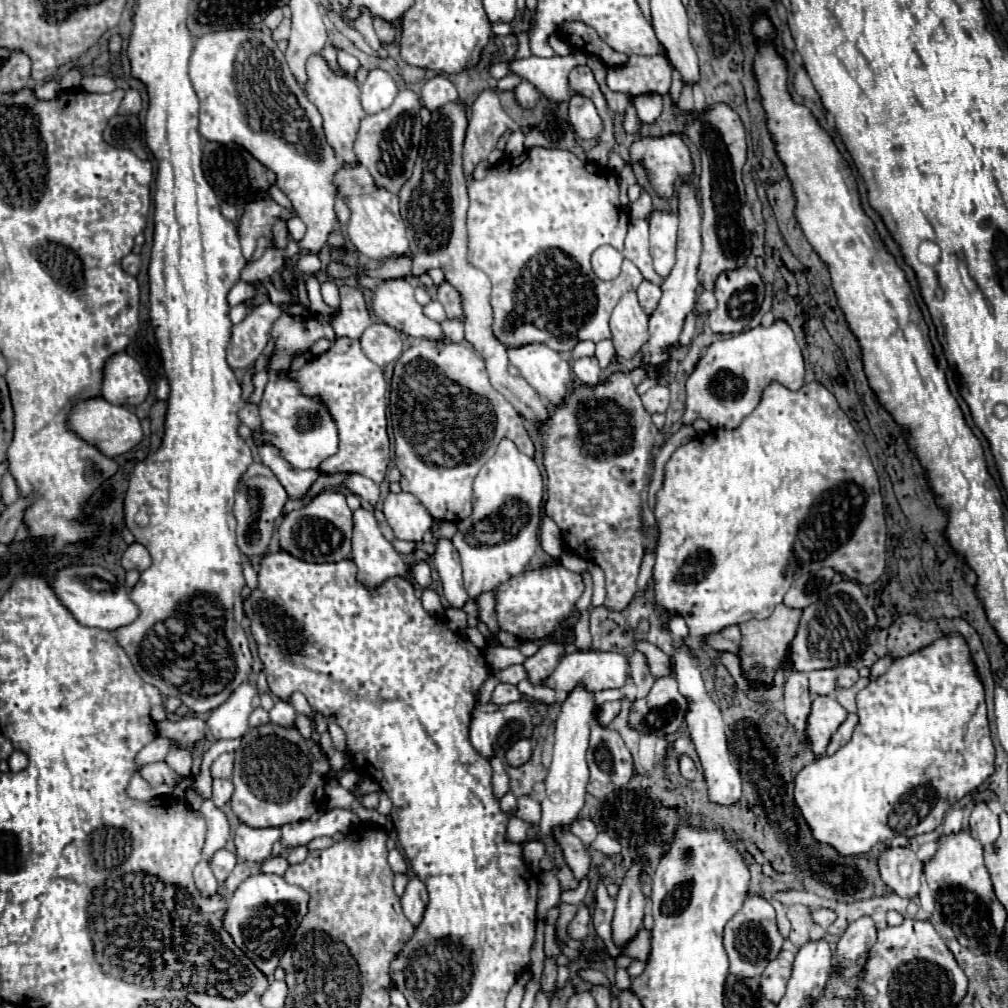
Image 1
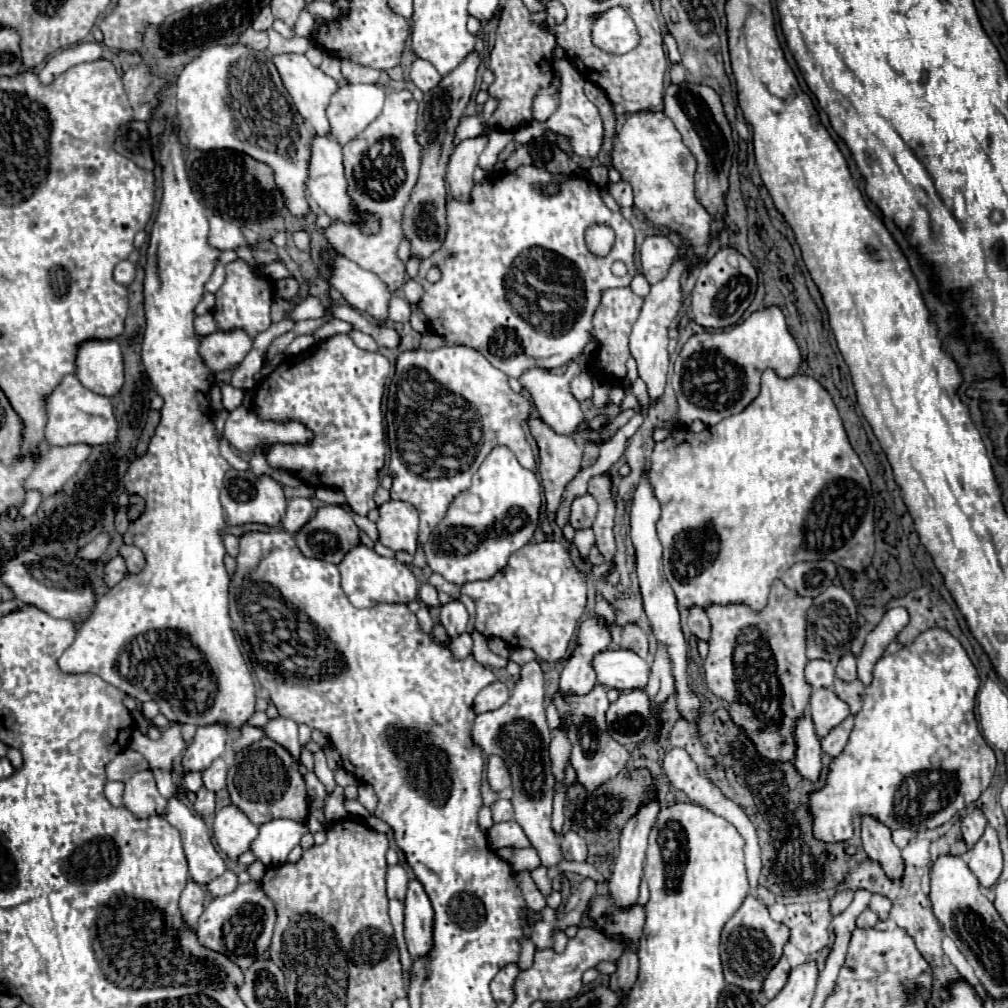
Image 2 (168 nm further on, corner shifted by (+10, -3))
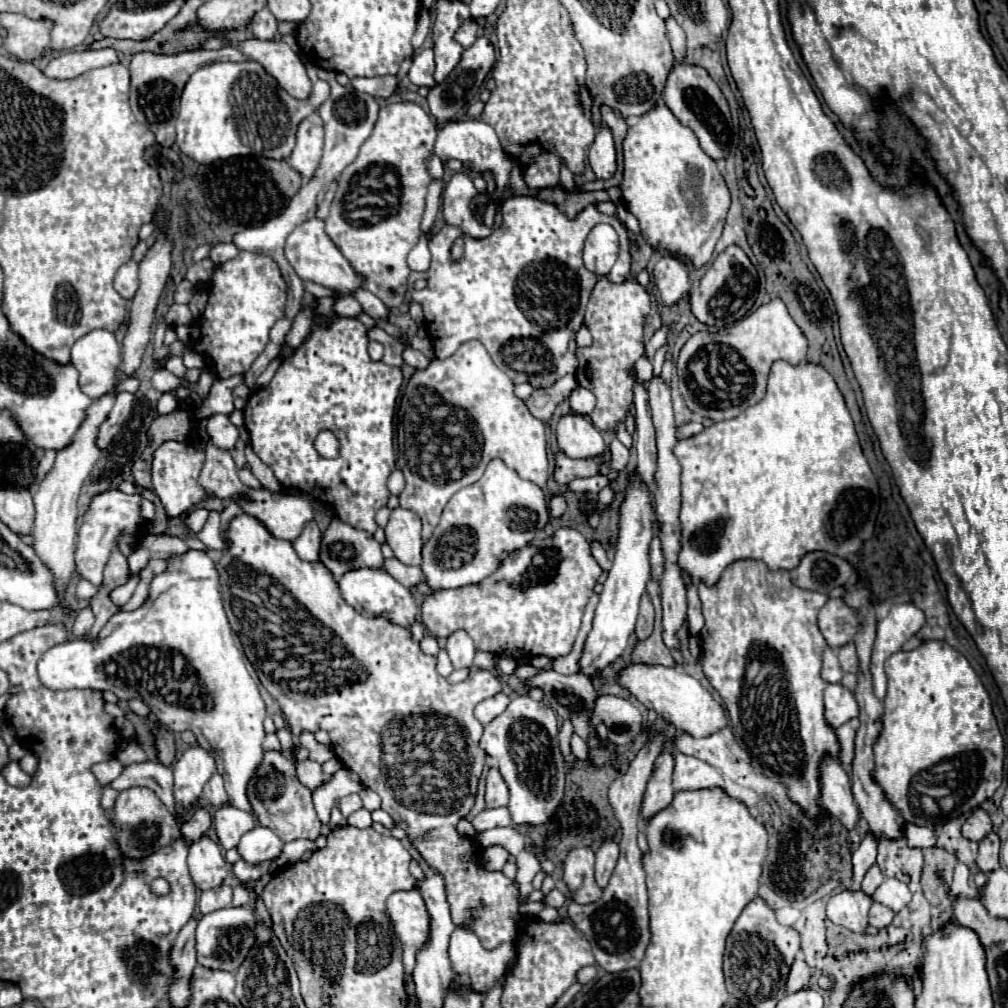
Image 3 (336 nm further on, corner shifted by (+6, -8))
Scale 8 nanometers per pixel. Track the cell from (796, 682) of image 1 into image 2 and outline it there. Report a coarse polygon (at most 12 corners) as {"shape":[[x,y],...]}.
{"shape":[[809,712],[797,720],[795,768],[803,778],[821,776],[821,740]]}

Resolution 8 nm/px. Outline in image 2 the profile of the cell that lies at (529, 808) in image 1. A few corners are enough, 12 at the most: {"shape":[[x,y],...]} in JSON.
{"shape":[[499,798],[491,804],[493,822],[513,818],[509,800]]}

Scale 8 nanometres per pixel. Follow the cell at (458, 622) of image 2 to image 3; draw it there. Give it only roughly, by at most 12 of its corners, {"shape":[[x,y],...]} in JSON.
{"shape":[[465,631],[447,637],[453,667],[471,667],[475,645]]}

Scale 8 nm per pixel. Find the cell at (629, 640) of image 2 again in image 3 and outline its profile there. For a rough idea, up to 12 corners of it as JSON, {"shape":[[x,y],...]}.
{"shape":[[643,595],[635,639],[645,641],[653,631],[653,605]]}

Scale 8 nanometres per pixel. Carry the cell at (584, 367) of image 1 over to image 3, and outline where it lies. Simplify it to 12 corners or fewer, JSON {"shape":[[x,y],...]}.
{"shape":[[575,387],[569,403],[573,413],[589,415],[595,395],[585,387]]}

